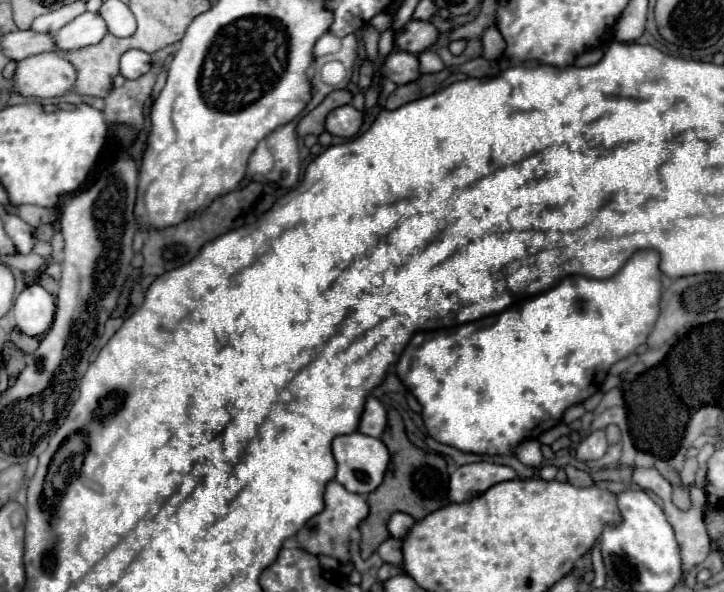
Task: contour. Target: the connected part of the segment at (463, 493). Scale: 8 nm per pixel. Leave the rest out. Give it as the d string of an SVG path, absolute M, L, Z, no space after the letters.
M476 462L456 468L450 474L448 482L448 500L450 502L464 502L472 496L480 496L486 492L492 484L514 480L516 472L508 466L490 464L490 462Z

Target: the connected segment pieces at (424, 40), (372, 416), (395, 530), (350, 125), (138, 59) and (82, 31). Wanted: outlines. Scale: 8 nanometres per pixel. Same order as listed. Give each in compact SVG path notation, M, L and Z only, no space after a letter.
M410 20L398 34L396 34L396 46L410 54L420 54L430 44L434 44L438 38L438 30L430 22L422 20Z
M368 396L358 430L362 434L366 434L366 436L380 438L380 434L384 432L384 426L386 426L386 410L384 410L384 406L374 396Z
M394 512L388 520L388 532L392 538L404 538L408 534L408 530L412 528L414 524L414 518L410 514L404 514L404 512Z
M352 106L336 108L336 112L330 112L326 120L326 130L340 138L356 136L360 132L360 126L362 126L362 112L358 112Z
M128 50L120 58L120 74L124 78L140 78L150 70L150 54L142 50Z
M84 12L60 32L56 32L56 46L60 52L98 44L108 34L108 26L98 12Z

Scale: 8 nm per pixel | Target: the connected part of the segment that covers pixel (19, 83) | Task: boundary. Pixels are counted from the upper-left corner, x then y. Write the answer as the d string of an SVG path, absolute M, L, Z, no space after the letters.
M58 52L30 56L18 62L12 84L14 92L36 98L66 94L76 80L76 70Z

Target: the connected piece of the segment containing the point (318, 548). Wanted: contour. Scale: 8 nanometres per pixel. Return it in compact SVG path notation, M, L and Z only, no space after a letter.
M336 480L326 484L326 492L324 492L324 510L320 514L316 514L300 532L298 532L298 542L304 550L308 550L310 554L326 554L326 556L334 556L340 562L348 560L348 534L352 528L356 528L364 518L368 516L368 504L364 500L364 496L354 494L350 490L346 490L342 484L338 484Z

